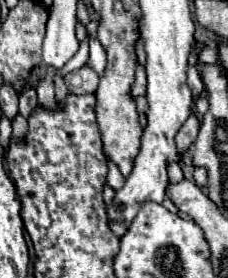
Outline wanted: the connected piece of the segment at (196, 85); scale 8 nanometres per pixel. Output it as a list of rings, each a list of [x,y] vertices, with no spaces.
[[[189,65],[189,71],[187,71],[187,85],[189,85],[191,93],[193,93],[193,99],[197,99],[197,97],[201,95],[201,91],[205,89],[205,87],[203,87],[203,81],[201,81],[197,69],[195,69],[195,65]]]

